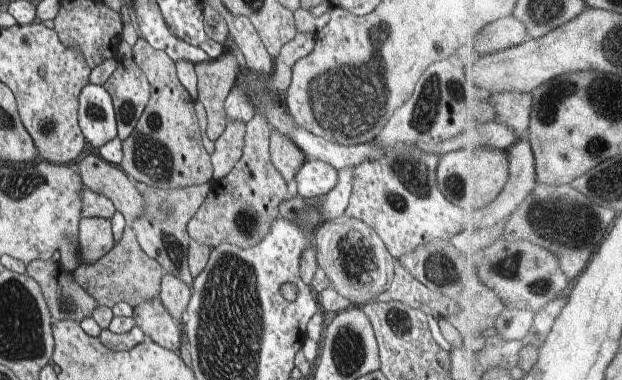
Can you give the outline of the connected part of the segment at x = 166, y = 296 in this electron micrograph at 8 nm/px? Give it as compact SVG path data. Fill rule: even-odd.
M164 273L159 299L180 328L184 325L185 310L190 297L191 289L187 284L179 278Z

